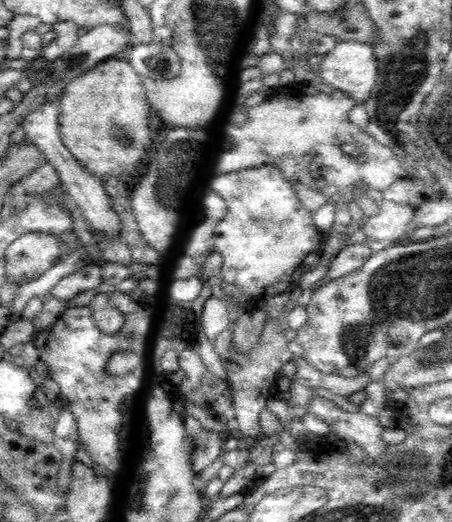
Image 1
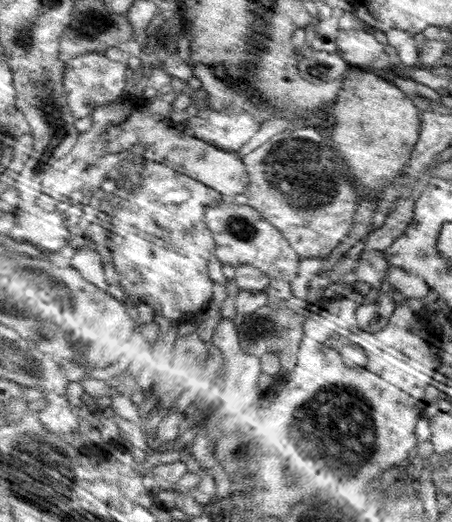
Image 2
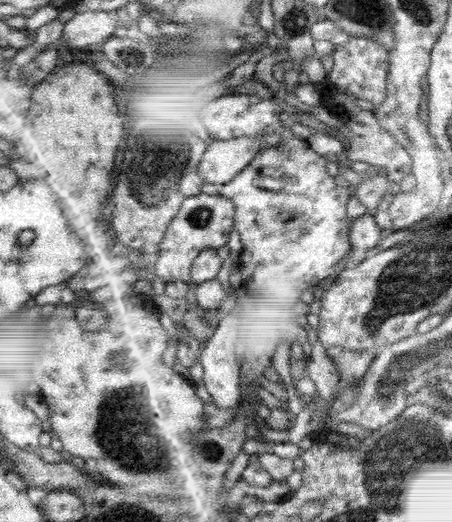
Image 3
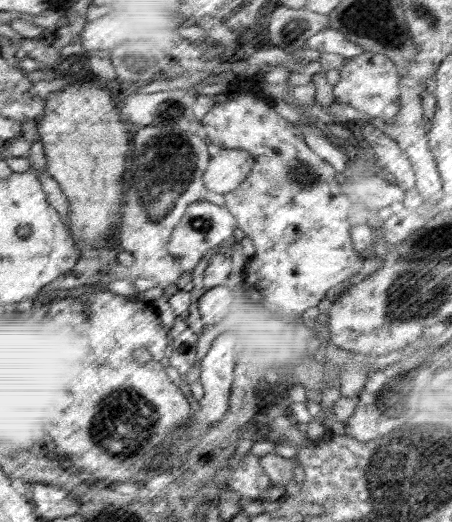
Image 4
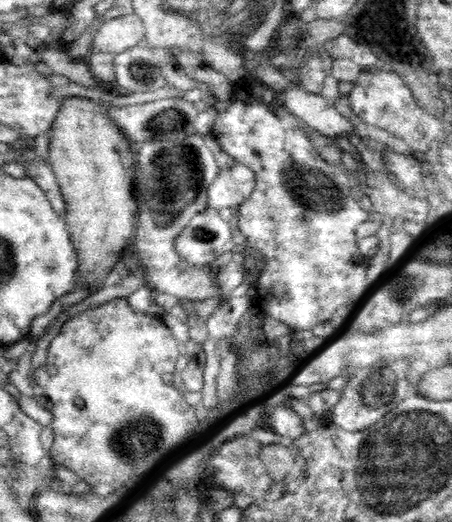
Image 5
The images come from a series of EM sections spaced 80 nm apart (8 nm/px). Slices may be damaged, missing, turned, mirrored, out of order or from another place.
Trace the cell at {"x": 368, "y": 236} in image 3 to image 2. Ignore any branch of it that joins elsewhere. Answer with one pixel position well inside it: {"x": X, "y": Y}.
{"x": 87, "y": 262}

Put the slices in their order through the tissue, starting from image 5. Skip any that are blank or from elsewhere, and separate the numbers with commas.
5, 4, 3, 2, 1

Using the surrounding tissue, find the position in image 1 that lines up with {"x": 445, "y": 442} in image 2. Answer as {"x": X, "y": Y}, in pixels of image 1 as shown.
{"x": 40, "y": 437}

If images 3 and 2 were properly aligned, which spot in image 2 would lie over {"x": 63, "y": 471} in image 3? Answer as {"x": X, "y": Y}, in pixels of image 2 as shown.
{"x": 409, "y": 477}

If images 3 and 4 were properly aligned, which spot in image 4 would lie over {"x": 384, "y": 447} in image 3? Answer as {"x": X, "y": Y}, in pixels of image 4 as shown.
{"x": 393, "y": 455}

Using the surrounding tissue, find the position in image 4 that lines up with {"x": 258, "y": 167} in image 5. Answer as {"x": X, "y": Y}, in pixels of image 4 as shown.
{"x": 248, "y": 155}

